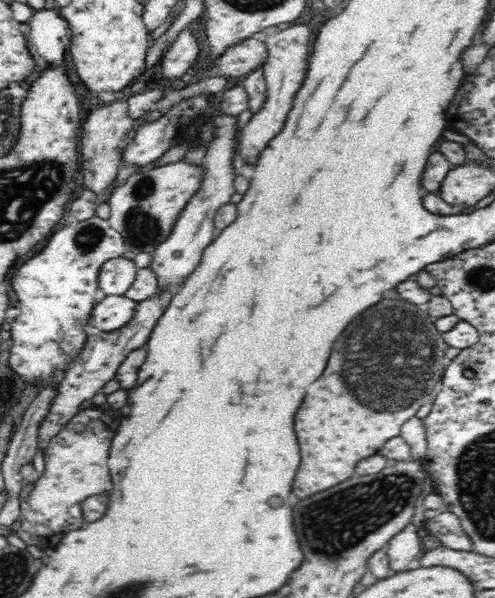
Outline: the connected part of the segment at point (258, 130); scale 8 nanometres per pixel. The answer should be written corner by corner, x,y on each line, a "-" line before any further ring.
297,24
288,26
275,36
269,36
265,40
267,54
263,68
265,75
266,97
262,107
252,114
252,117
241,129
239,135
239,154
244,163
254,166
260,153
266,149
266,145
282,131
290,109
294,107
294,97
300,91
306,73
308,73
308,61
310,59
310,37
312,33
308,26

